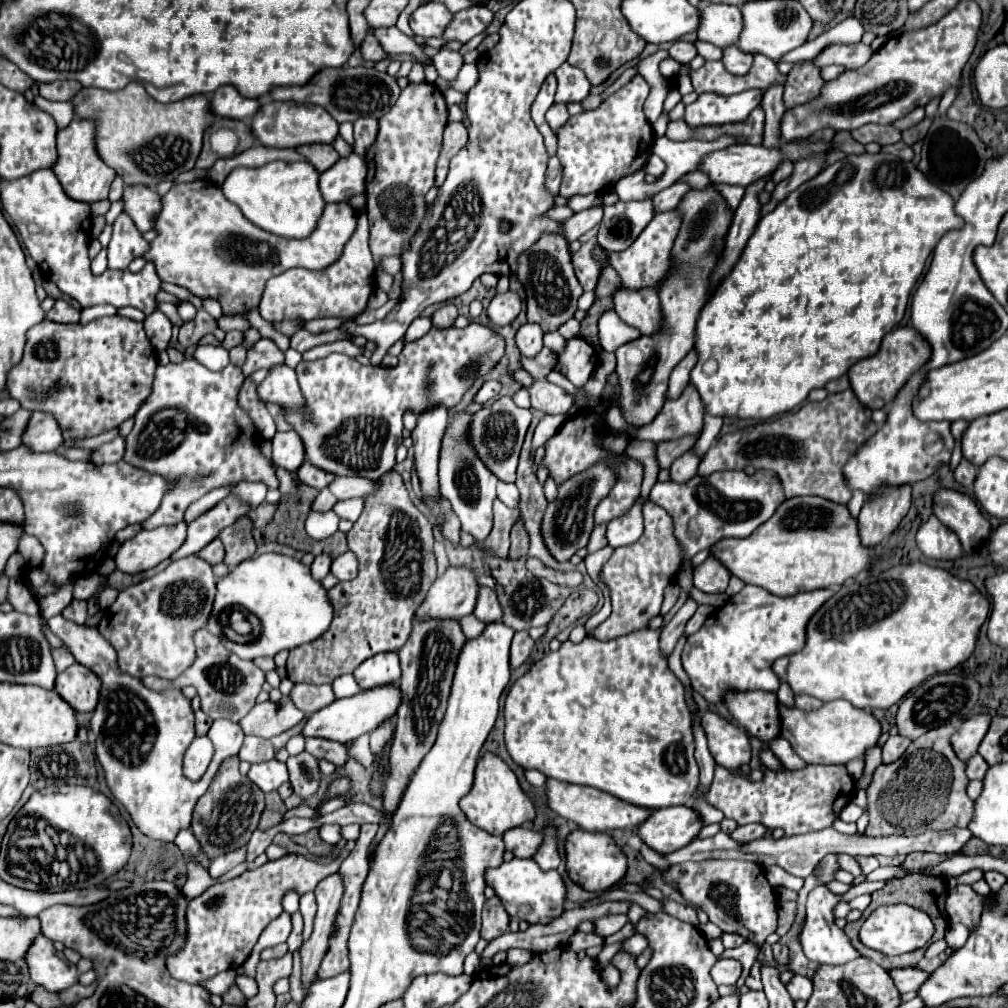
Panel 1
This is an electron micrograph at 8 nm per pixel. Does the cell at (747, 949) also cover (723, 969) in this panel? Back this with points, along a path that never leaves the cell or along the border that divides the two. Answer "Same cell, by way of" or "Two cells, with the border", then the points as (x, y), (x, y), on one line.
Two cells, with the border (719, 959), (736, 959), (741, 962), (742, 974), (738, 982), (734, 986)

